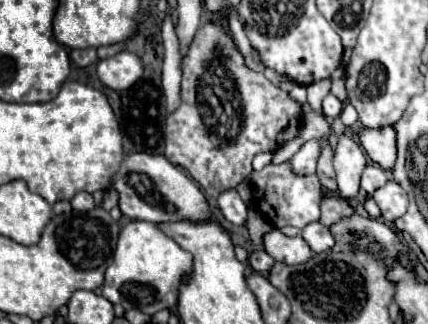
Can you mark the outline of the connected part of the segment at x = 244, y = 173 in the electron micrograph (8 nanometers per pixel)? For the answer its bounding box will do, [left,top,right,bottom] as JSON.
[165,24,301,198]

